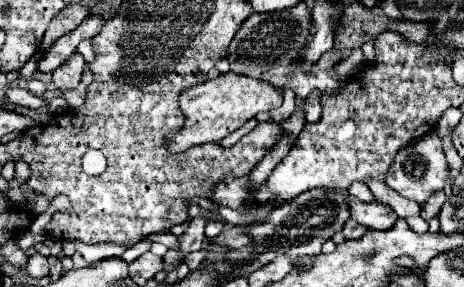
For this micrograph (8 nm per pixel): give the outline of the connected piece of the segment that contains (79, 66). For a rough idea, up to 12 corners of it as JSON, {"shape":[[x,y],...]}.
{"shape":[[69,58],[53,72],[59,90],[73,90],[81,82],[85,60]]}

